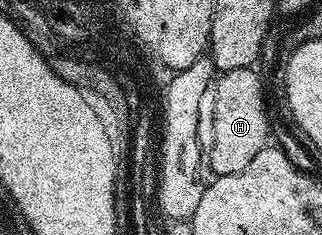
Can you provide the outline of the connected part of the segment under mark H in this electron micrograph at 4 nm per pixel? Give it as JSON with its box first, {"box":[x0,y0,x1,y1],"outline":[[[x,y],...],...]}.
{"box":[210,68,269,175],"outline":[[[234,68],[225,70],[216,79],[216,95],[214,96],[214,144],[210,144],[210,168],[213,175],[233,174],[242,172],[248,167],[250,160],[258,156],[265,146],[269,145],[268,138],[268,106],[264,103],[264,86],[260,83],[257,71],[252,68]]]}

